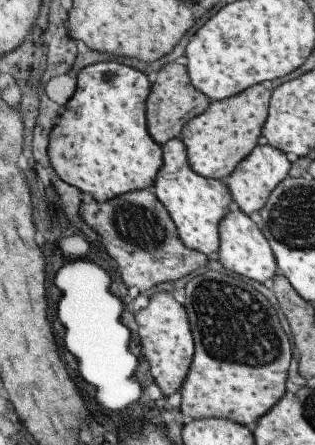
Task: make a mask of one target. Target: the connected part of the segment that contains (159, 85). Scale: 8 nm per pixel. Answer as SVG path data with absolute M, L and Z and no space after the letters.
M177 62L167 63L161 71L157 72L157 79L151 84L151 93L145 103L149 135L160 146L173 138L179 138L183 125L187 125L191 119L205 113L210 103L211 99L207 95L193 87L184 65Z

